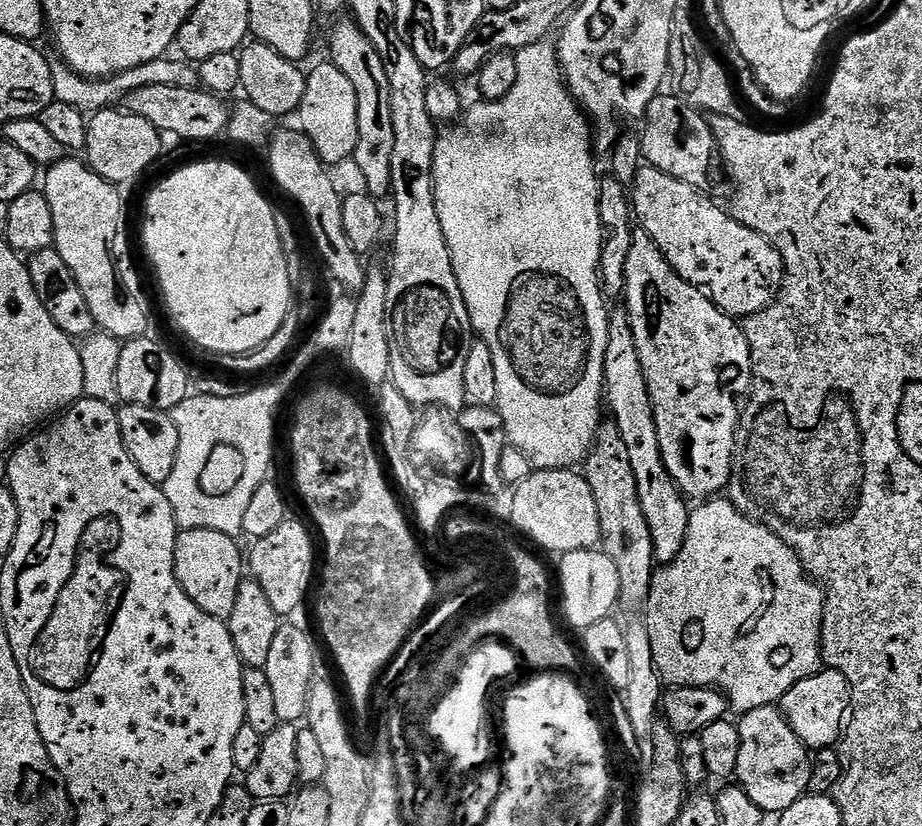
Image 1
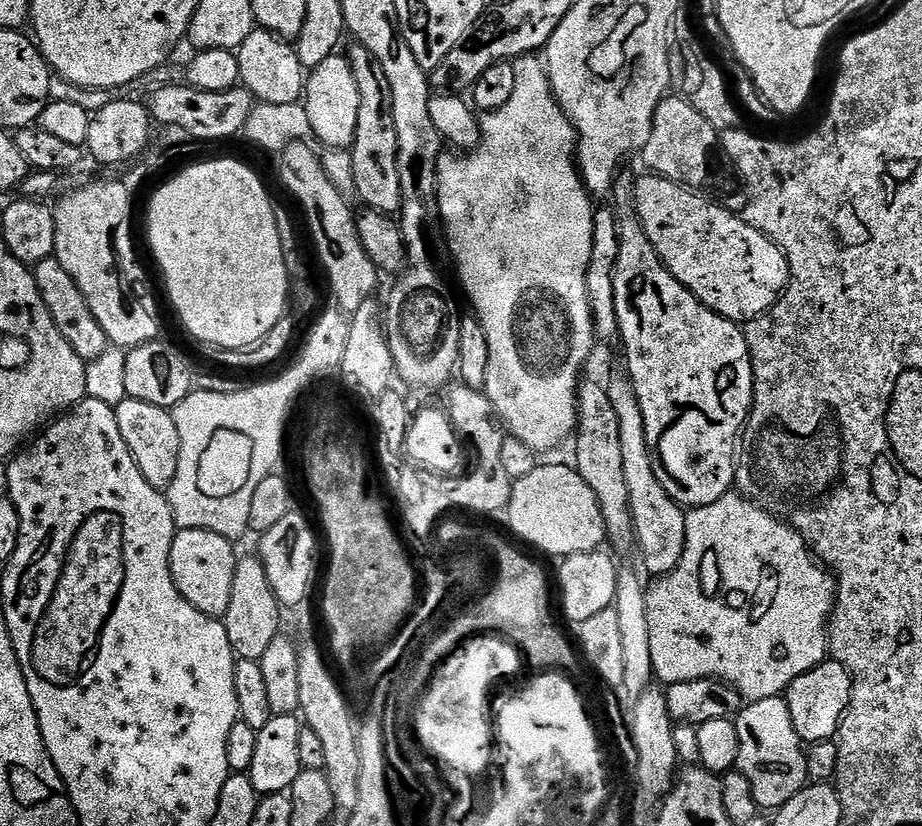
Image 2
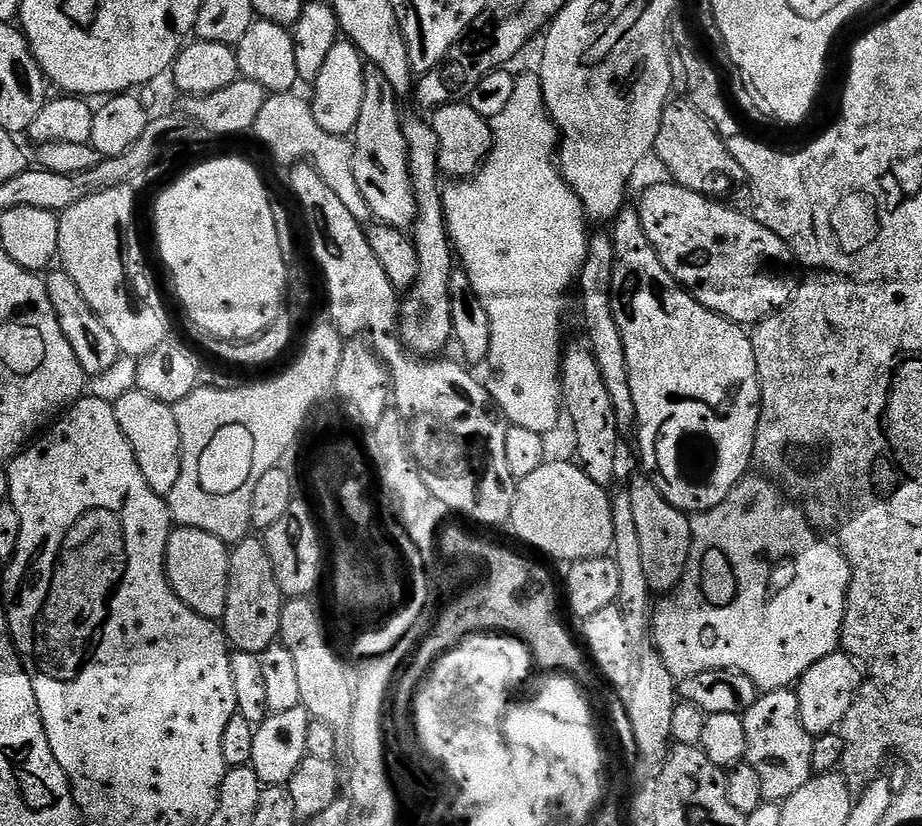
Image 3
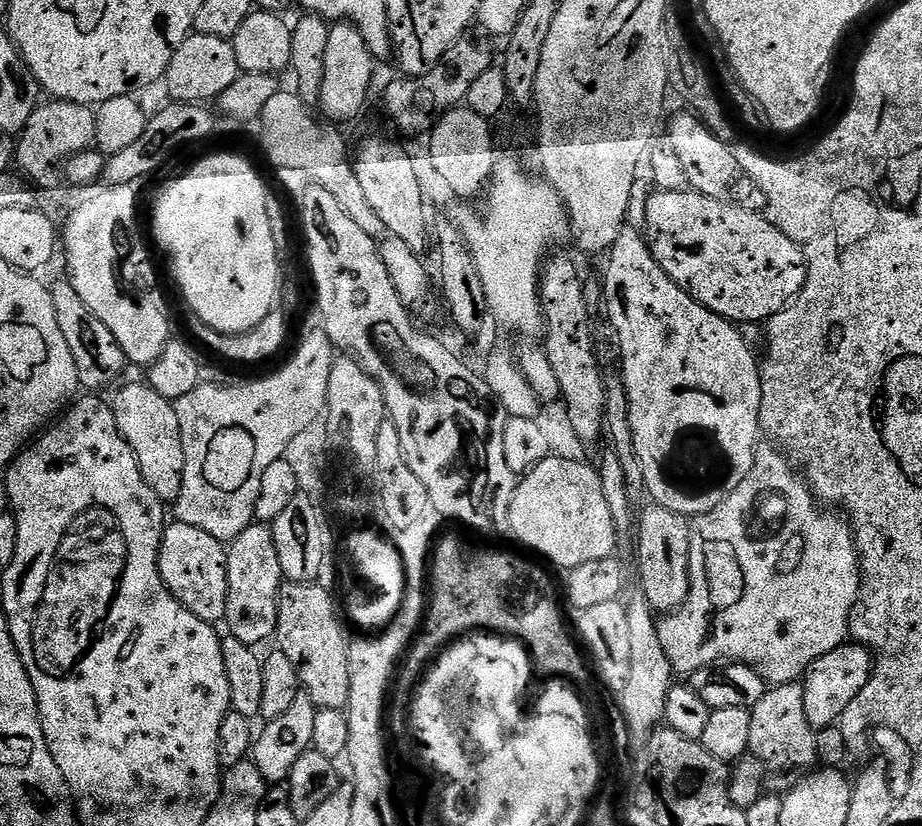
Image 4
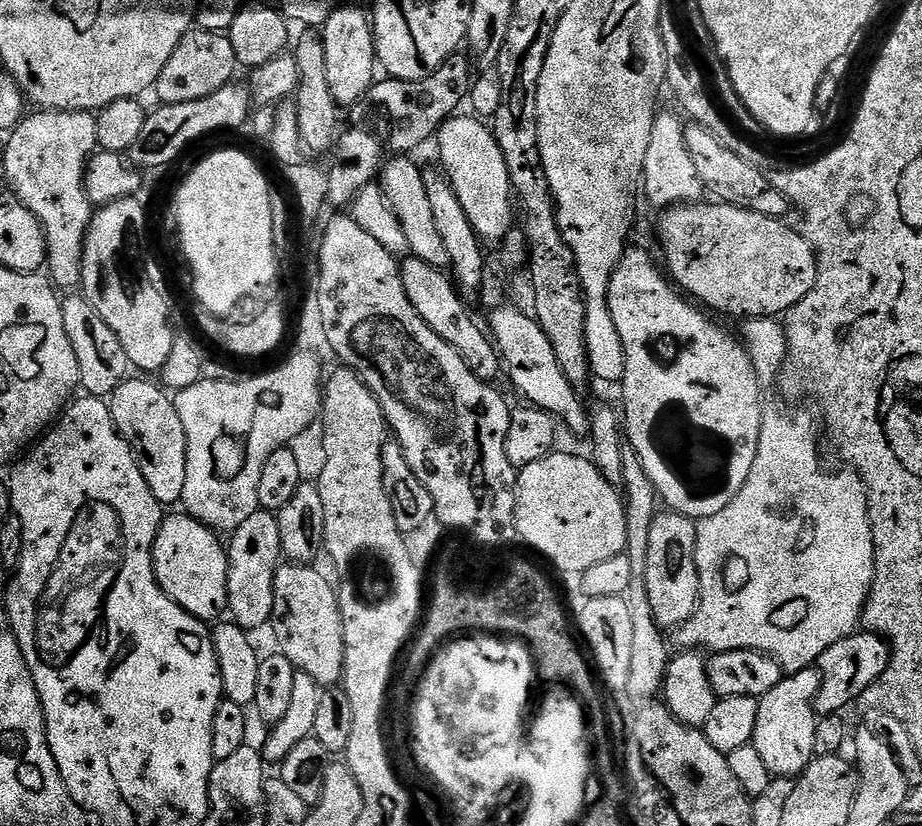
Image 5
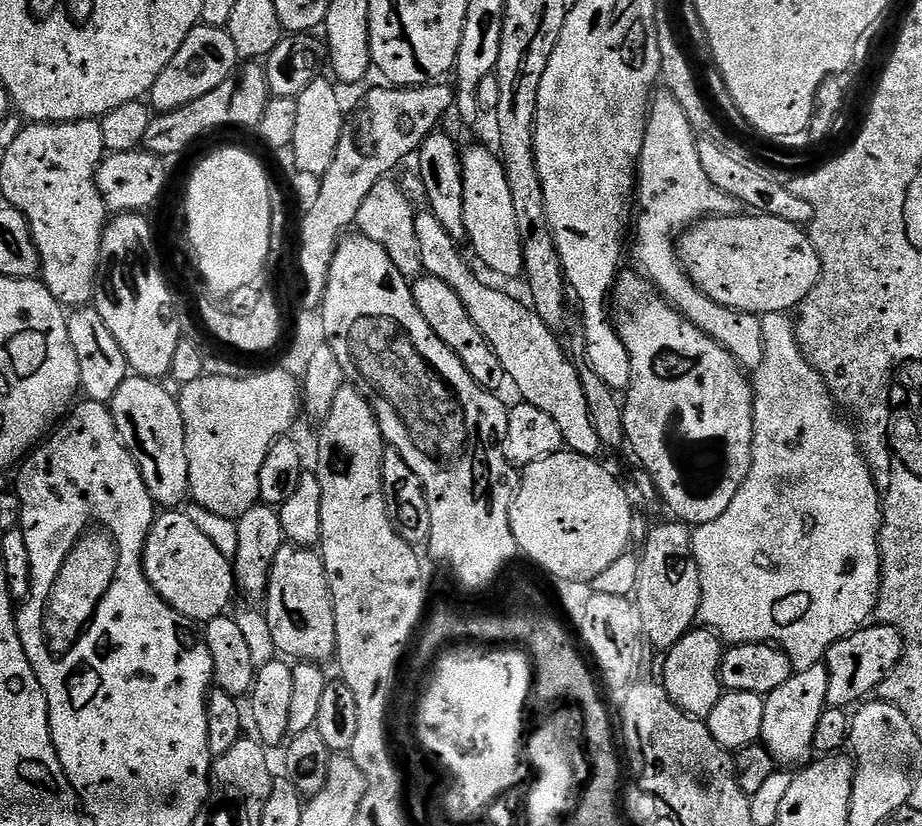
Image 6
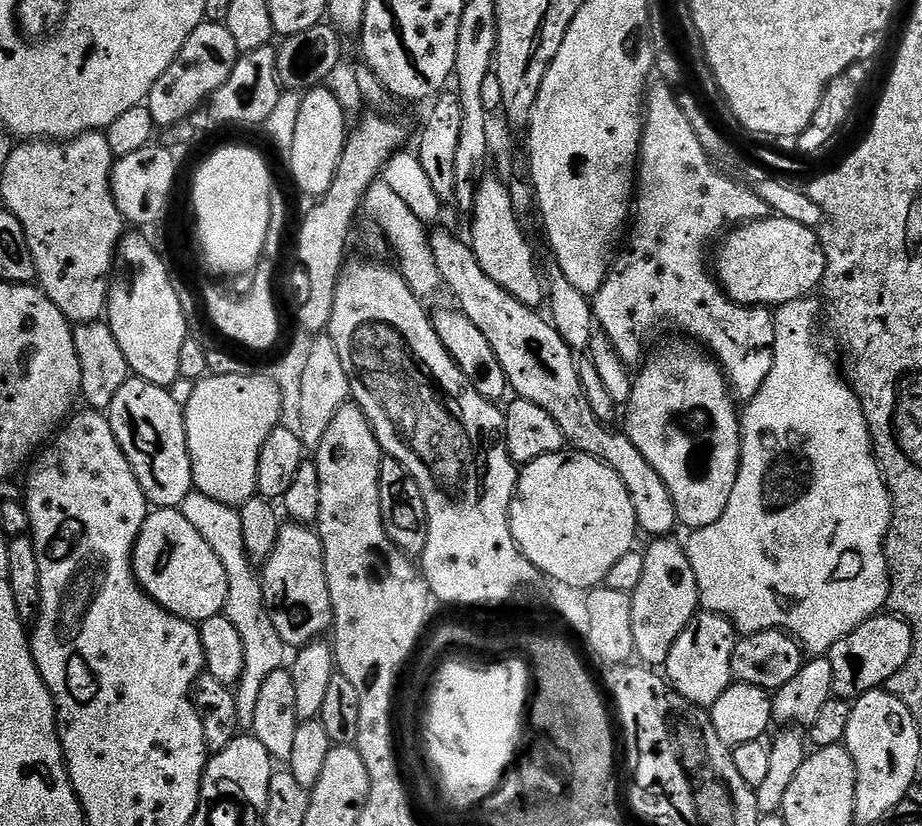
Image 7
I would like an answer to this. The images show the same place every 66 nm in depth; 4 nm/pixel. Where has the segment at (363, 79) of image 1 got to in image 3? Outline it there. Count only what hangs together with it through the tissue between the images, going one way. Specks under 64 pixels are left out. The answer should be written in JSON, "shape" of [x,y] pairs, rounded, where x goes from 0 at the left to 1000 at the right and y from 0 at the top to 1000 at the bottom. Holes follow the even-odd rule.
{"shape":[[[399,77],[395,84],[393,138],[388,138],[382,169],[384,215],[388,219],[388,230],[393,230],[393,240],[397,240],[397,249],[401,249],[405,263],[411,270],[443,278],[451,268],[451,236],[445,215],[443,173],[433,125],[435,122],[419,90],[414,90],[410,80]]]}

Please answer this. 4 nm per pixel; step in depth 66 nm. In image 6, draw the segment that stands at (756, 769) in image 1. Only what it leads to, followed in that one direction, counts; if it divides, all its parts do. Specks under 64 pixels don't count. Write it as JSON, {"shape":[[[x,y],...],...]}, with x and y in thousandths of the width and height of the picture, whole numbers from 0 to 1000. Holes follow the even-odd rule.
{"shape":[[[887,803],[879,806],[879,811],[860,812],[859,818],[848,826],[848,831],[844,831],[844,835],[829,844],[824,896],[837,914],[838,921],[846,924],[847,920],[850,927],[867,926],[882,914],[883,883],[887,880],[887,869],[892,869],[898,851],[897,834],[898,810],[893,803]]]}

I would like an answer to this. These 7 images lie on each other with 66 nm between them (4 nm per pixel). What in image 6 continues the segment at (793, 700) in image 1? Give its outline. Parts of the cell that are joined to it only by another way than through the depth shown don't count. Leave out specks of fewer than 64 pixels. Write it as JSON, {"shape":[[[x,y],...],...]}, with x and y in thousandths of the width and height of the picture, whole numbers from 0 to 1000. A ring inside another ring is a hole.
{"shape":[[[953,753],[905,777],[896,795],[897,856],[919,858],[920,852],[928,855],[938,845],[945,844],[953,834],[956,826],[967,815],[970,806],[976,800],[979,786],[980,774],[976,771],[974,763]]]}

